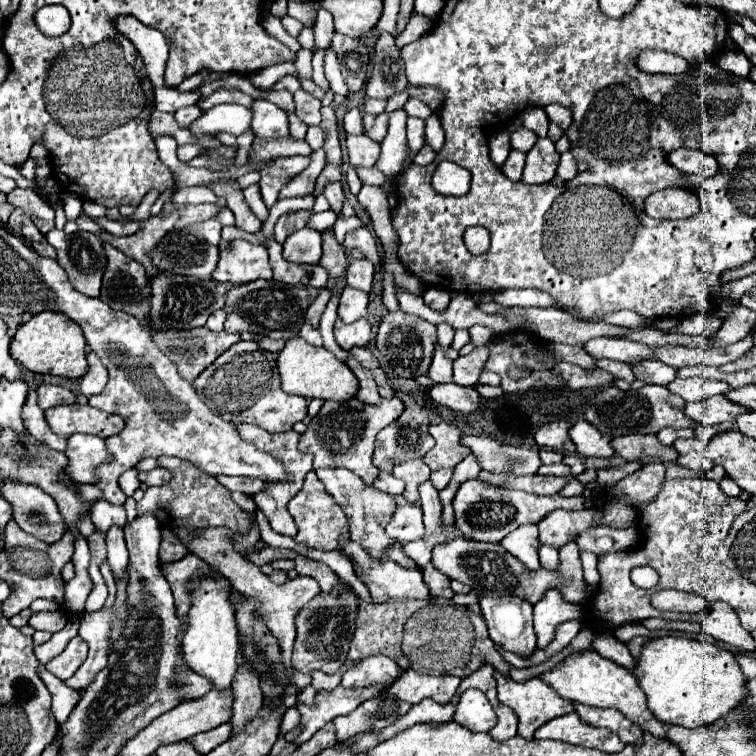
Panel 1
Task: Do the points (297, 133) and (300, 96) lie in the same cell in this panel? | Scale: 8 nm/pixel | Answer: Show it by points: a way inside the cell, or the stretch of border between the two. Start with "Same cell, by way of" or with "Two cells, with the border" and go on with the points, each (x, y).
Two cells, with the border (295, 112), (296, 116), (308, 127)

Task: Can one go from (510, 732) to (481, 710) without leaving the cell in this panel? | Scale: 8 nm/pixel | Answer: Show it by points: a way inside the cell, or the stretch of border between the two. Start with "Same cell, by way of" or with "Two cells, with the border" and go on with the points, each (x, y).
Two cells, with the border (486, 693), (486, 698), (488, 699), (490, 706), (492, 706), (497, 716), (496, 726), (494, 726), (494, 728), (492, 728), (488, 733)

